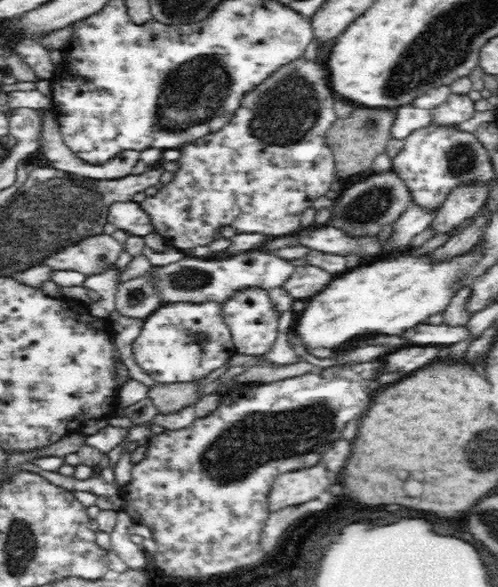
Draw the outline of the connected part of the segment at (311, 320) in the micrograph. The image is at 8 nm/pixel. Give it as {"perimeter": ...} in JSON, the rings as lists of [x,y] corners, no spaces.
{"perimeter":[[[472,252],[440,263],[440,265],[429,265],[427,256],[414,257],[404,255],[392,255],[388,261],[377,261],[376,265],[370,267],[358,267],[352,273],[346,273],[340,279],[334,279],[324,291],[320,291],[316,297],[306,303],[308,307],[302,311],[296,325],[290,343],[294,347],[300,347],[304,351],[319,351],[320,349],[346,349],[366,337],[376,335],[404,335],[408,329],[416,327],[418,323],[425,322],[434,312],[444,310],[451,302],[454,293],[449,293],[450,283],[456,279],[460,270],[474,262],[475,256]]]}

